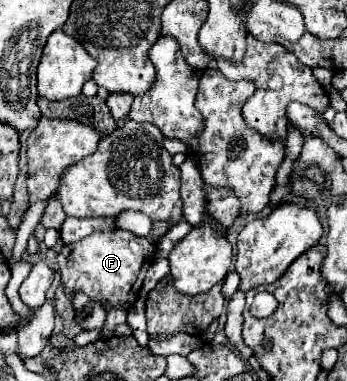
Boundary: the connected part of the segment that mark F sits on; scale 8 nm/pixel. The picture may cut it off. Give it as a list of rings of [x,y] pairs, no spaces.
[[[96,231],[62,249],[58,265],[66,293],[72,297],[74,291],[84,291],[94,301],[100,301],[104,309],[128,307],[136,299],[140,287],[140,271],[146,265],[146,257],[156,255],[156,245],[146,237],[136,237],[128,231]]]

